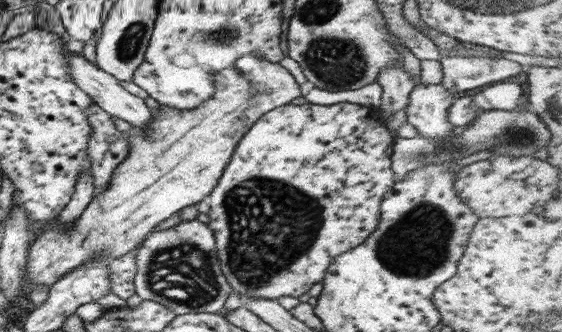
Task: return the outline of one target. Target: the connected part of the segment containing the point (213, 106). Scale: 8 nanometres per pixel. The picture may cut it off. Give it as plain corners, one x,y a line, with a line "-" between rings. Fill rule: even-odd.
255,59
255,67
249,71
241,71
235,77
215,74
211,79
212,85
209,97
196,105
193,109
178,110
172,107
161,106
153,112
146,128
132,127
128,134
128,152
123,161
113,169
107,191
101,191
92,197
86,209
77,216
69,229
59,225
58,216
38,229
28,247
24,274
26,279
24,291
28,292
36,285
51,286
66,273
87,263
100,251
104,257
115,259
135,250
135,245
141,244
147,232
160,221
173,216
188,206
199,203
213,191
223,168
229,163
234,147
241,136
261,117
271,109
289,104
292,99
302,95
295,79
278,63

